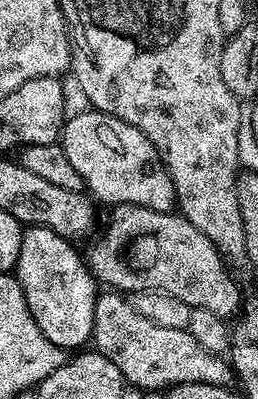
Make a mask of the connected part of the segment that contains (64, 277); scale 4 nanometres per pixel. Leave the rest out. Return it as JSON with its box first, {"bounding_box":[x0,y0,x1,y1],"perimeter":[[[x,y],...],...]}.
{"bounding_box":[16,226,100,352],"perimeter":[[[47,226],[29,227],[22,235],[22,247],[16,267],[16,277],[20,288],[24,292],[24,300],[28,304],[28,312],[32,312],[32,320],[36,320],[36,328],[52,344],[56,344],[61,350],[67,352],[77,351],[86,341],[94,338],[94,309],[100,293],[99,283],[86,265],[83,255],[73,241],[60,236],[52,228]]]}

